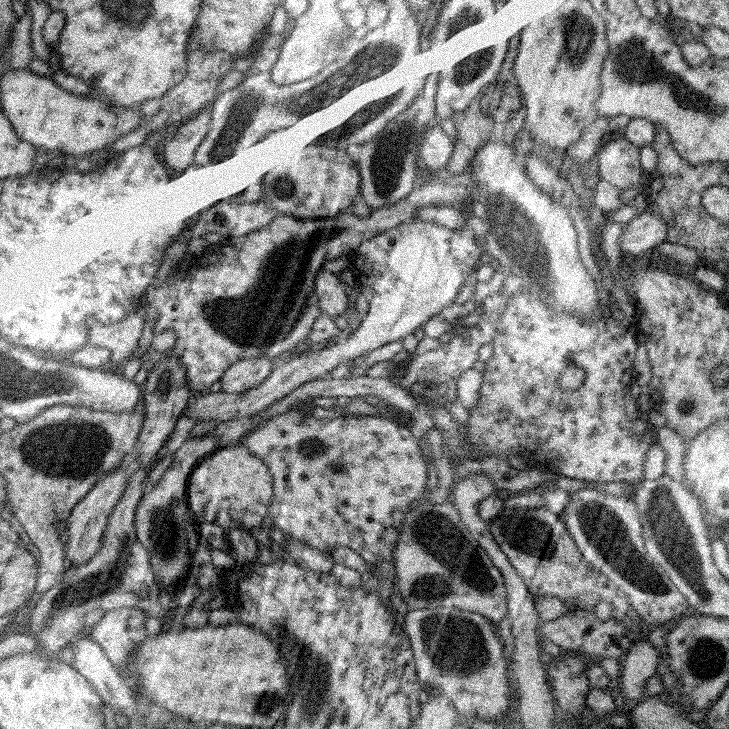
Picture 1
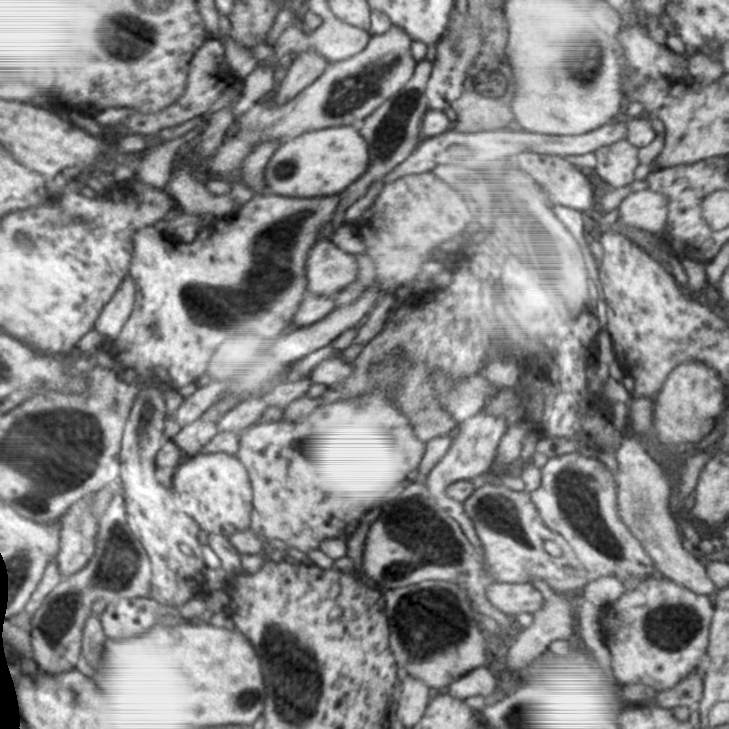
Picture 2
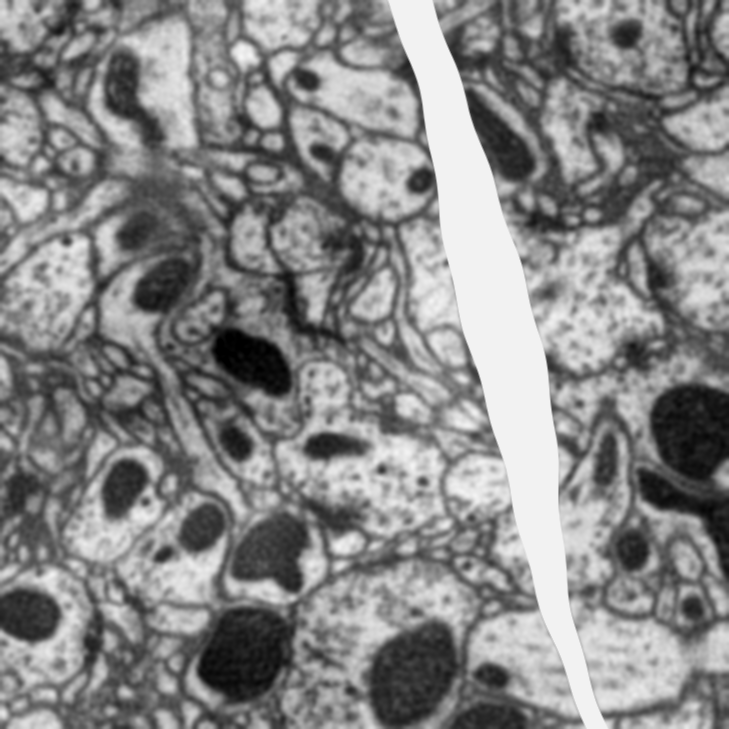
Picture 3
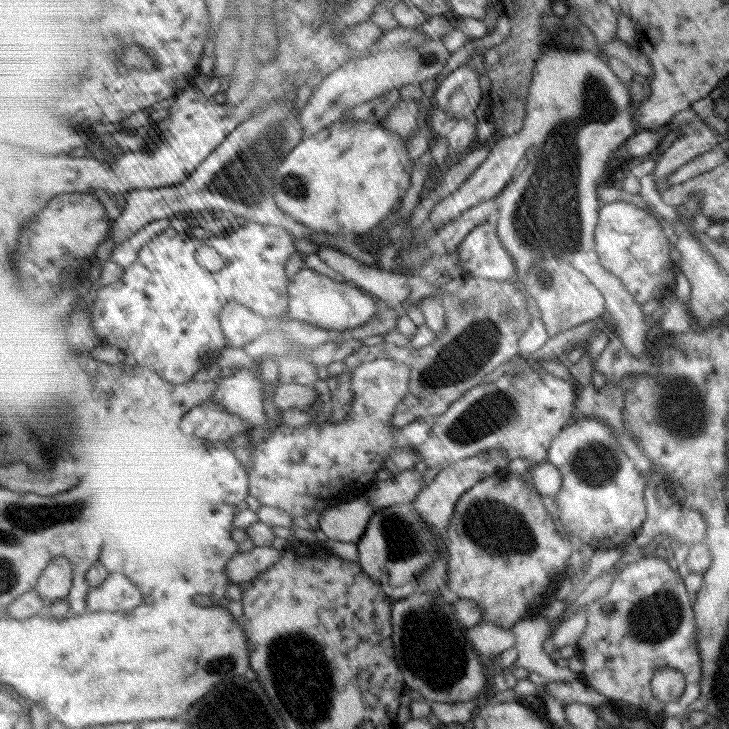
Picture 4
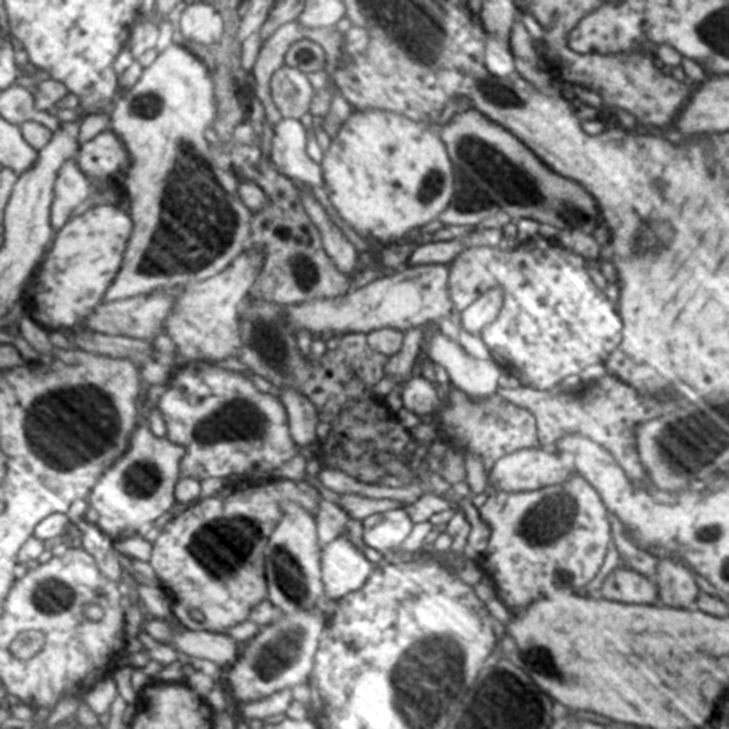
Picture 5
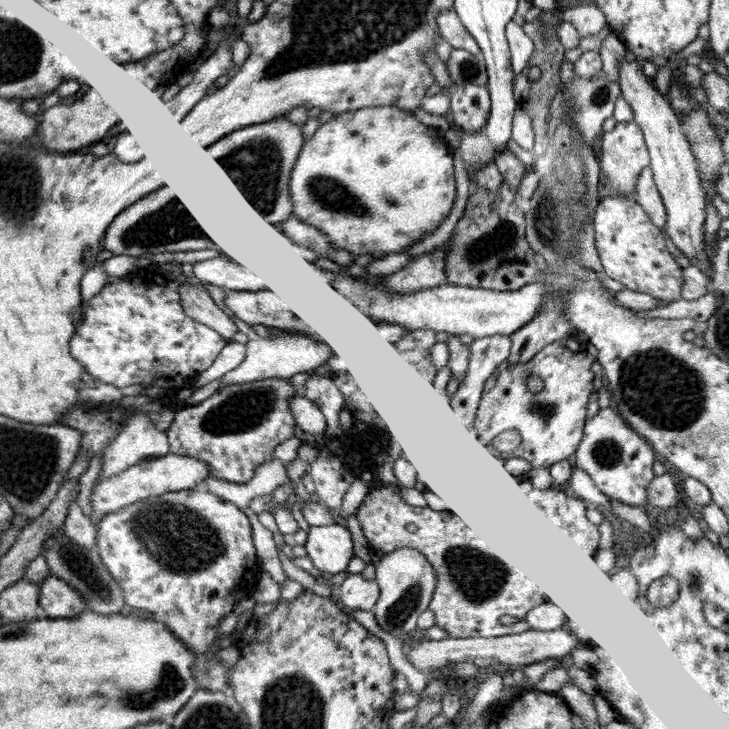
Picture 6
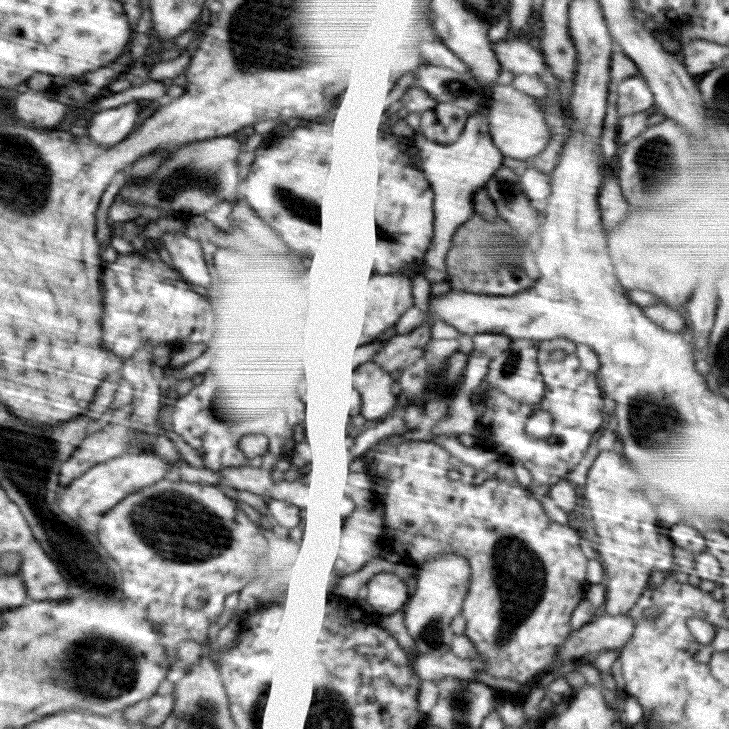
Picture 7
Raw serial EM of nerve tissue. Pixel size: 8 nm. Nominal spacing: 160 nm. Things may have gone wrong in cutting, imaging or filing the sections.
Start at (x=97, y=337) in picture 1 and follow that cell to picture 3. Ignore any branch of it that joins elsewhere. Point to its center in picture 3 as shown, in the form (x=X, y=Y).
(x=637, y=275)

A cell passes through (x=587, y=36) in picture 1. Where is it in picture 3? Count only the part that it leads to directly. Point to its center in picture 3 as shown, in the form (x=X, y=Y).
(x=141, y=92)

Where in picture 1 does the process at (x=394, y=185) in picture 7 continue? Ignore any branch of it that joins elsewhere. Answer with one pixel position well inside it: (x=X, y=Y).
(x=309, y=182)

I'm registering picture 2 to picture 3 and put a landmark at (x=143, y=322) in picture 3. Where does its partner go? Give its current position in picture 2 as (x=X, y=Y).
(x=562, y=304)

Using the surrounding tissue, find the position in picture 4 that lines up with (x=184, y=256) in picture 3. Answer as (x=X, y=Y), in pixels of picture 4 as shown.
(x=527, y=248)

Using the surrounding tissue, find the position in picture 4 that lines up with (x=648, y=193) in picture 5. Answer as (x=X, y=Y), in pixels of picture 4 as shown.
(x=79, y=188)

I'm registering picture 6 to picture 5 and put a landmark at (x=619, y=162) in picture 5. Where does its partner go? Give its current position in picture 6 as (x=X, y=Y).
(x=94, y=188)

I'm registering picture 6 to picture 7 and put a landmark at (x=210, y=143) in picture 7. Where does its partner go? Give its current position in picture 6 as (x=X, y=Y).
(x=258, y=137)

